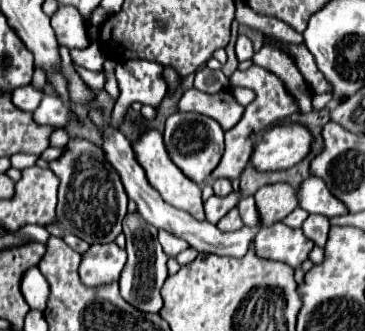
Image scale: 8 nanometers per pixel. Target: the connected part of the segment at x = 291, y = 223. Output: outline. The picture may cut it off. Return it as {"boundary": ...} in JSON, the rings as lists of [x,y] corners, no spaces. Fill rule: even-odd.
{"boundary":[[[296,207],[288,217],[284,217],[282,219],[282,223],[284,225],[288,225],[288,227],[300,227],[302,223],[304,223],[304,219],[308,217],[308,211],[302,211],[300,207]]]}

